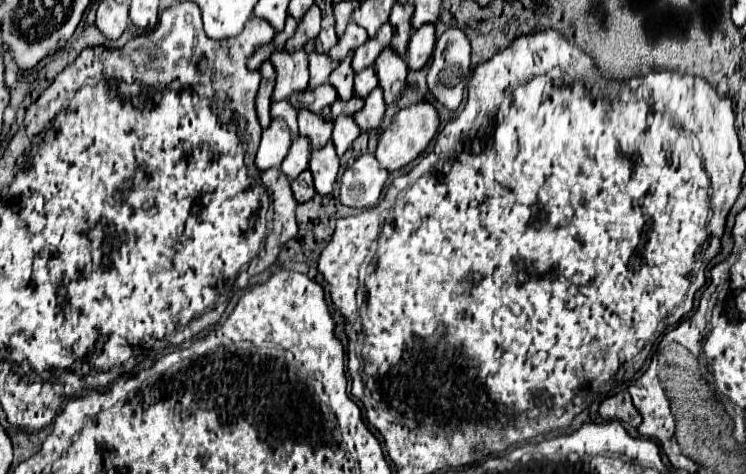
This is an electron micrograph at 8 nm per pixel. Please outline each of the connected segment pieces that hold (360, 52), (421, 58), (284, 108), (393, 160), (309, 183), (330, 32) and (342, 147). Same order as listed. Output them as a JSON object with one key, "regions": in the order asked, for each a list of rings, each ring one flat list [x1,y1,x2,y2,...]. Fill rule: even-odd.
{"regions":[[[387,22,385,26,381,26,381,30,377,32,375,38,367,40,363,46,359,46,355,50,355,56,353,56,353,70,359,72,367,66,371,66,375,60,377,60,377,54,381,54,381,50,385,50,385,46,389,46,393,38,393,26]],[[425,24,413,32,409,40,409,68,419,70,427,64,435,50,435,24]],[[289,100,275,102,275,104,271,106,271,116,273,116,273,118,283,118,283,120,289,124,293,140,299,136,299,130,297,130,297,108,293,108]],[[421,100,409,108,403,108,395,114,393,122,387,126,387,130,381,134,379,138,379,144,377,144,377,150,375,150,375,156,377,160,381,162,381,166,385,166,389,172,397,170,397,168,403,168,407,166,409,162,413,162,427,146,429,142,437,136,439,132,439,112,437,108,427,102,427,100]],[[305,170,301,172,293,182,291,182,291,190,293,190,293,196,295,200,301,204,301,202,307,202,315,196,315,186,313,186,313,174,311,170]],[[327,28,327,30,321,30,321,34,319,34,319,50,321,52,329,52,333,46,335,46,335,42,337,42,337,34,335,34,335,28]],[[341,114,333,122,333,144,339,156,345,154,345,150,353,144,353,140,361,134,361,128,357,126,355,118,349,114]]]}

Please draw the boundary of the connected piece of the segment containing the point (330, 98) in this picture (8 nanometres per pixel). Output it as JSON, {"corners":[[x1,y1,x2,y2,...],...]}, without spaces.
{"corners":[[323,84,323,86,313,88,313,94,315,94,315,100,309,106,311,112,321,112,325,106,331,106,337,100,337,90,331,84]]}

